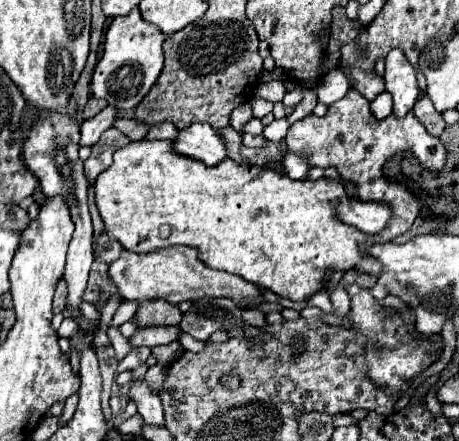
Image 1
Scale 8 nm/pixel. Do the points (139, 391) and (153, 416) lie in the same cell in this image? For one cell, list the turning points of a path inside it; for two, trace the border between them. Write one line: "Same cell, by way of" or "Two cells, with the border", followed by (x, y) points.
Same cell, by way of (145, 406)

